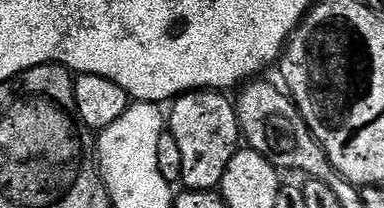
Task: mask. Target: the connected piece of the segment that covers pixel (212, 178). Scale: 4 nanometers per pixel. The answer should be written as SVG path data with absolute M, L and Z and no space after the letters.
M189 91L173 100L168 111L168 134L176 137L176 145L180 149L182 170L181 186L187 191L213 191L221 188L224 169L228 169L228 161L240 150L240 128L238 112L235 104L226 100L221 91Z

